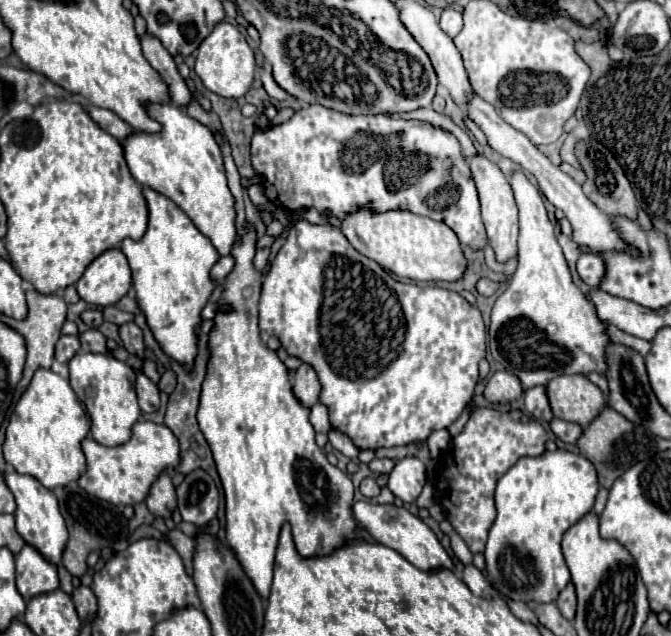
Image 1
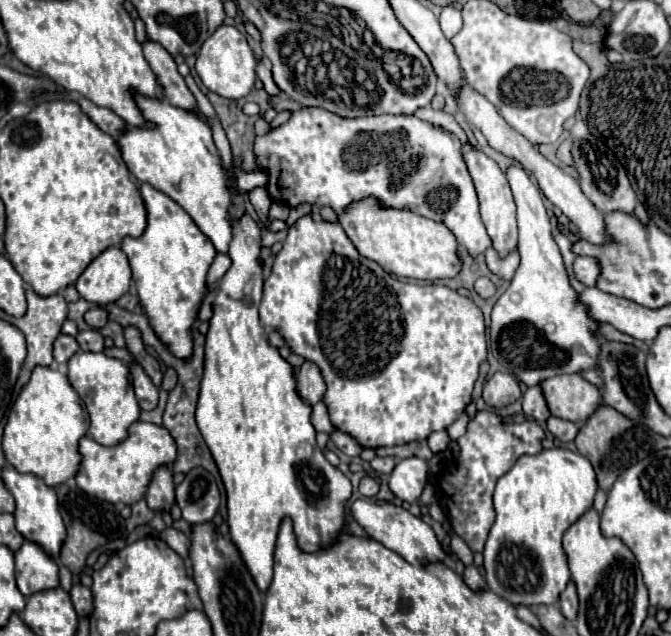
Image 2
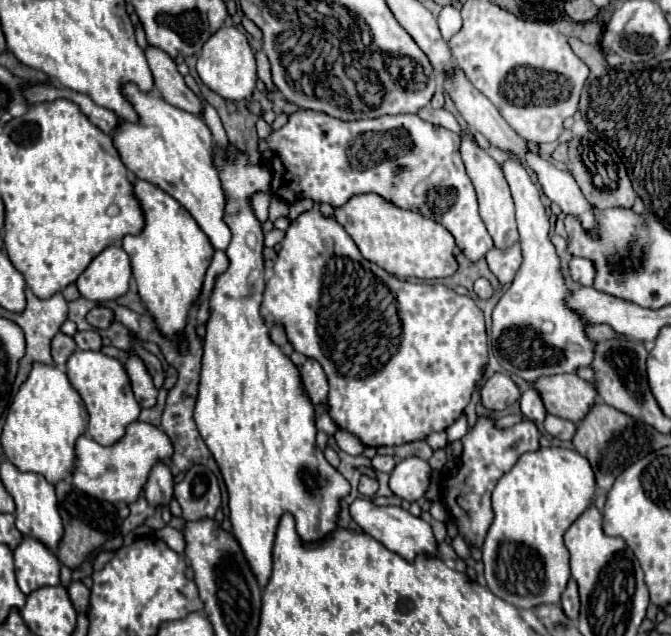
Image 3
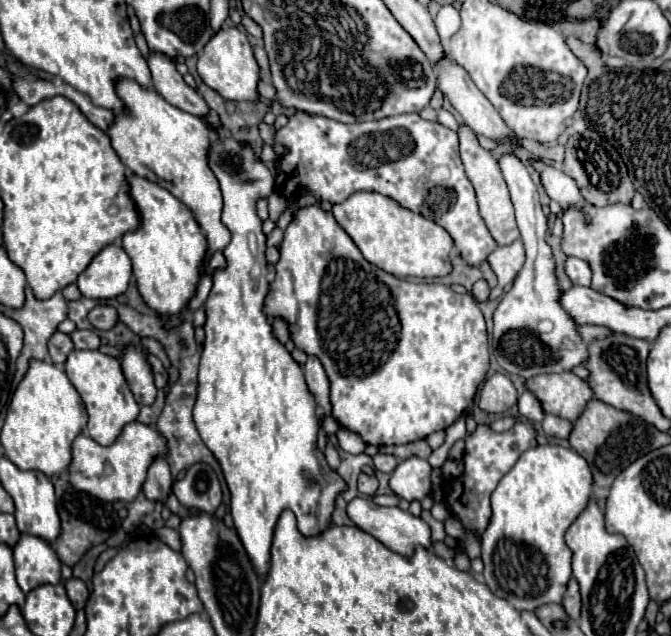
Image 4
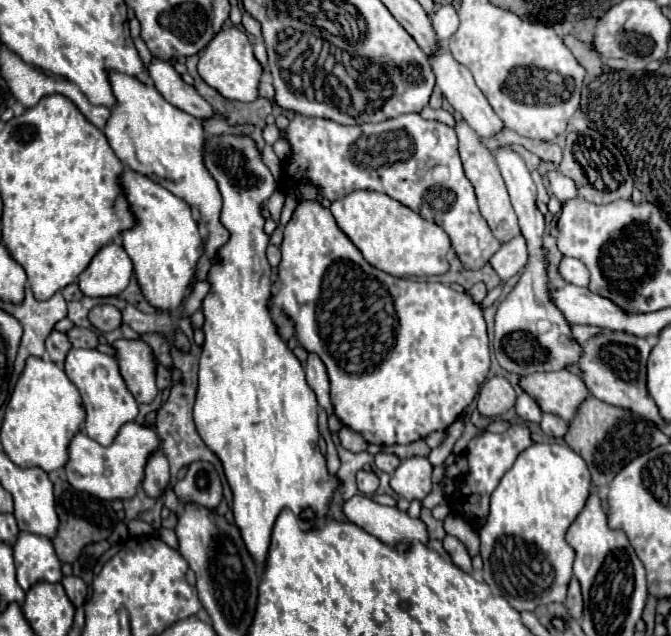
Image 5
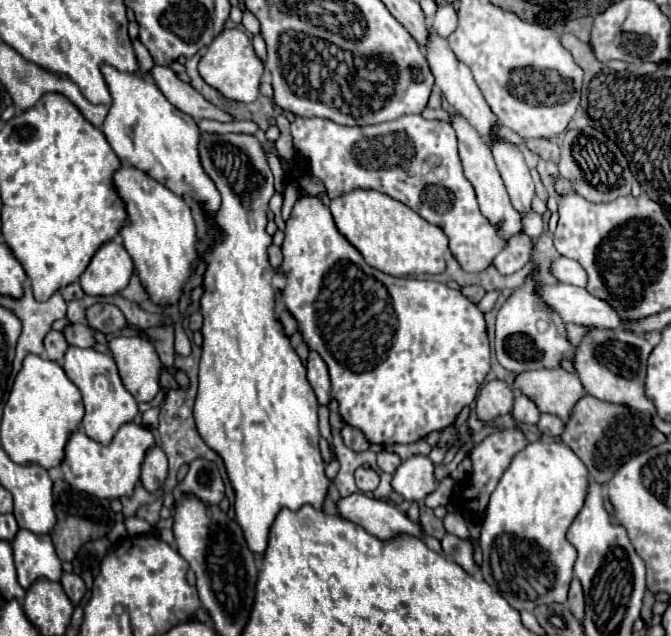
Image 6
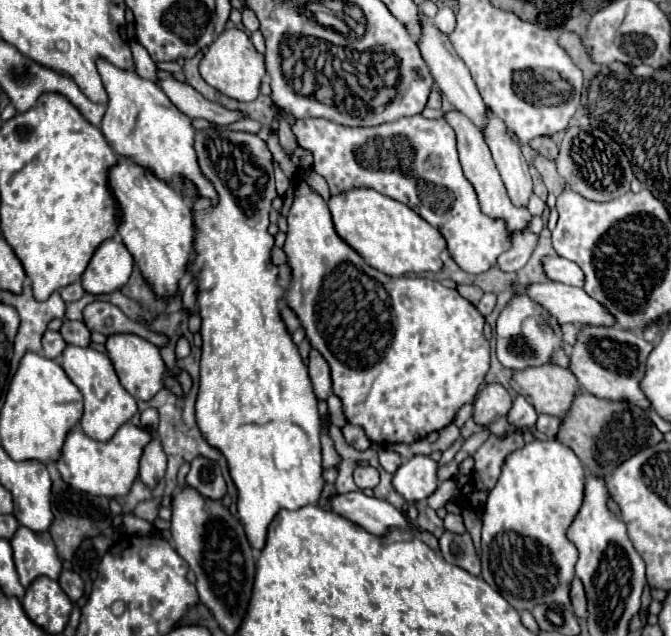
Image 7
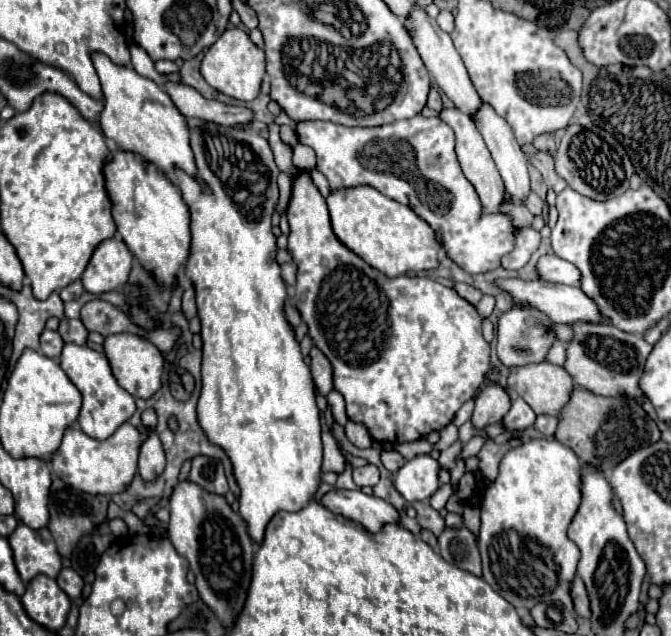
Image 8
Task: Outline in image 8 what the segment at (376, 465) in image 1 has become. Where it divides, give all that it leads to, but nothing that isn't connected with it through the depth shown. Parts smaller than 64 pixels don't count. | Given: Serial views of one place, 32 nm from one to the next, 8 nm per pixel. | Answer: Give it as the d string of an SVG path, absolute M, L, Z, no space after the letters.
M396 450L382 452L382 464L384 464L384 466L386 466L386 470L390 470L390 472L396 472L404 462L406 462L406 460L404 460L404 458L402 458L402 454L400 454L400 452L396 452Z

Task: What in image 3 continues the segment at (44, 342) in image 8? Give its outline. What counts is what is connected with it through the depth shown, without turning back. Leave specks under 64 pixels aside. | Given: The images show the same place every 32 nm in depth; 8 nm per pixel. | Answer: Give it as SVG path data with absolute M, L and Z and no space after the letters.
M58 332L54 338L52 338L52 360L56 360L56 364L64 364L68 360L68 356L76 350L76 344L72 340L72 336L66 336L62 332Z

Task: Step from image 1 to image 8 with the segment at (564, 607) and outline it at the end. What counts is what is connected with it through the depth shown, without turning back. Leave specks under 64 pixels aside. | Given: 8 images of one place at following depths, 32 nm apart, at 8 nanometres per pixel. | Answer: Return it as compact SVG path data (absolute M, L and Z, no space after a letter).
M580 576L574 578L574 586L572 586L572 600L574 600L574 606L576 606L576 614L578 616L584 616L588 618L592 612L588 608L588 592L584 588L584 582L580 580Z

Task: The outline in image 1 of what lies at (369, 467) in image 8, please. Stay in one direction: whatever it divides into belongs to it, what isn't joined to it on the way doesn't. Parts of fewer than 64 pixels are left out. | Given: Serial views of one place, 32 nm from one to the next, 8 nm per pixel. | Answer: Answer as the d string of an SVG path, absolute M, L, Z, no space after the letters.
M364 478L362 484L360 484L360 492L366 496L366 498L376 498L380 494L380 486L374 478Z

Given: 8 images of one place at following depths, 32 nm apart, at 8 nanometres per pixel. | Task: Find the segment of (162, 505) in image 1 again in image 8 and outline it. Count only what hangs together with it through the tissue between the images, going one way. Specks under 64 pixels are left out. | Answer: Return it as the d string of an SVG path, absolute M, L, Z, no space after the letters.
M146 432L146 440L140 446L140 456L138 456L138 472L144 480L154 480L156 476L162 474L164 470L164 450L160 448L160 438L156 432Z

